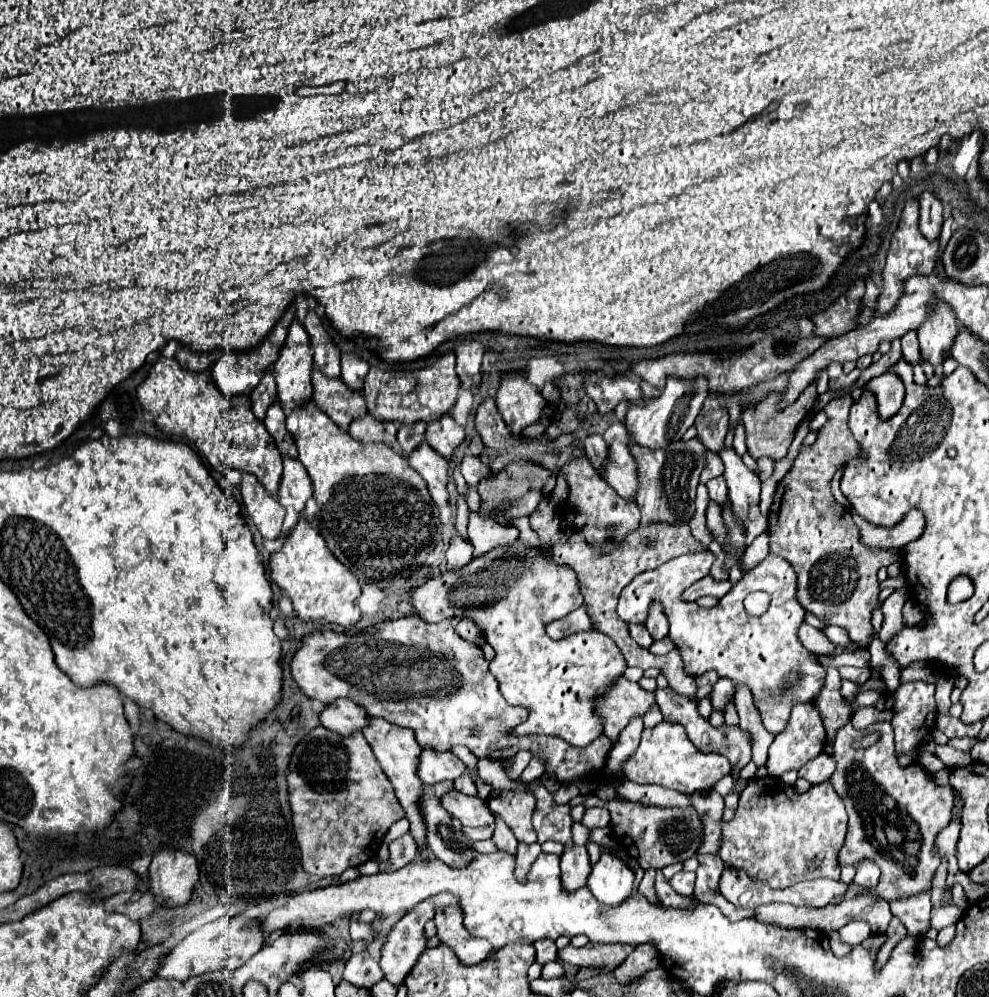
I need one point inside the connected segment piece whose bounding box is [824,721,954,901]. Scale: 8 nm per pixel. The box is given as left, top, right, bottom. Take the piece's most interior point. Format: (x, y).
(895, 812)

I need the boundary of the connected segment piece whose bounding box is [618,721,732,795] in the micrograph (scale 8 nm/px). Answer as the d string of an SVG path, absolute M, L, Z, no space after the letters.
M662 721L654 727L642 731L642 739L638 749L632 757L628 757L618 771L620 779L634 781L634 783L656 783L680 793L696 793L712 789L722 777L732 775L732 765L726 757L716 753L702 753L698 751L692 741L688 739L684 727L680 723Z

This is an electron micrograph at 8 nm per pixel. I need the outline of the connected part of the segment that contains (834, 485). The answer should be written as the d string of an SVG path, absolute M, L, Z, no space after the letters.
M841 467L835 473L835 475L834 475L834 477L831 481L831 491L832 491L834 498L836 499L836 501L839 504L844 506L845 508L850 508L849 501L846 499L846 497L844 497L844 495L843 495L843 493L841 492L841 489L840 489L840 480L841 480L841 477L842 477L842 473L843 473L843 468Z

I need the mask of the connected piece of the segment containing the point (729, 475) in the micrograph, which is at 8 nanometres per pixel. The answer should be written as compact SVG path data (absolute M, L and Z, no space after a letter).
M724 447L720 453L724 463L724 479L728 485L728 499L734 507L738 519L746 525L748 543L760 533L768 531L768 517L758 509L758 495L761 491L761 480L742 463L734 447Z

